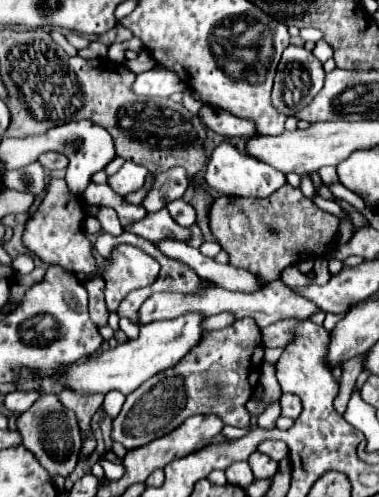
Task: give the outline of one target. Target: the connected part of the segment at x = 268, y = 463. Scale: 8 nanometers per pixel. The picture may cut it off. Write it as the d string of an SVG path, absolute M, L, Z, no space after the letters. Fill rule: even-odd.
M253 452L247 462L249 462L255 478L259 478L259 480L261 478L271 478L277 472L277 462L267 458L267 456L263 456L261 452Z

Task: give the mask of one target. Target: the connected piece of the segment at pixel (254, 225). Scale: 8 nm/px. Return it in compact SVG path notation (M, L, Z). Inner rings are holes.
M285 184L267 198L215 198L209 208L209 228L229 254L231 266L249 270L261 282L269 282L291 264L325 258L337 246L339 220L319 210L299 188Z

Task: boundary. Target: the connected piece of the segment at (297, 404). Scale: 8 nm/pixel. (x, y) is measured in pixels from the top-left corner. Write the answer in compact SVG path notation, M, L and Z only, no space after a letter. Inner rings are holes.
M283 393L281 396L281 416L287 416L287 418L297 418L302 411L301 400L297 395L290 393Z

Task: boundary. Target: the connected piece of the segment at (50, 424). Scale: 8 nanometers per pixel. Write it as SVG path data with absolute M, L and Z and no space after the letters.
M41 394L35 404L23 412L17 422L17 432L23 438L23 446L39 460L39 464L49 472L49 474L61 474L69 476L77 464L77 454L81 446L79 438L79 426L75 420L75 414L67 408L61 406L55 394Z

